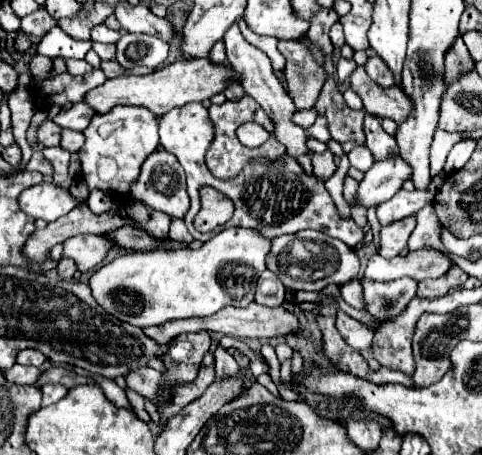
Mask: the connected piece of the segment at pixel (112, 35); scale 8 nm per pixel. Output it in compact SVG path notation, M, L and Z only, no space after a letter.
M96 25L90 31L92 41L100 41L100 43L116 43L120 39L120 31L112 31L106 25Z

